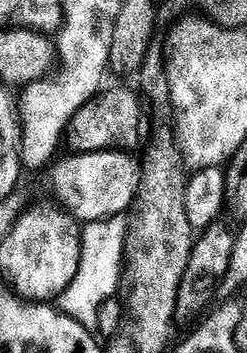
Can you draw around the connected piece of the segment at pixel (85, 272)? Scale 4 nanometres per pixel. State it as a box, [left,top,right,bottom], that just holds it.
[58,214,128,333]

